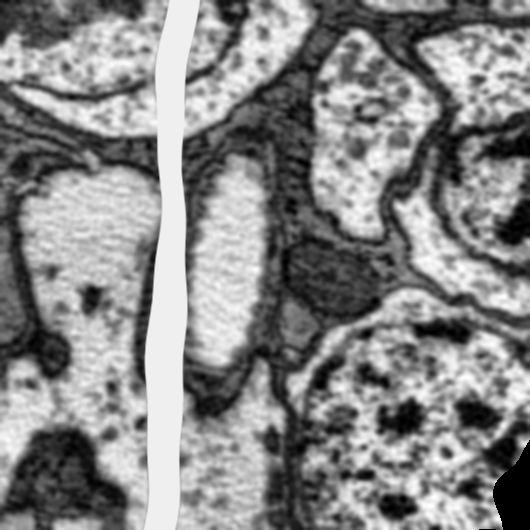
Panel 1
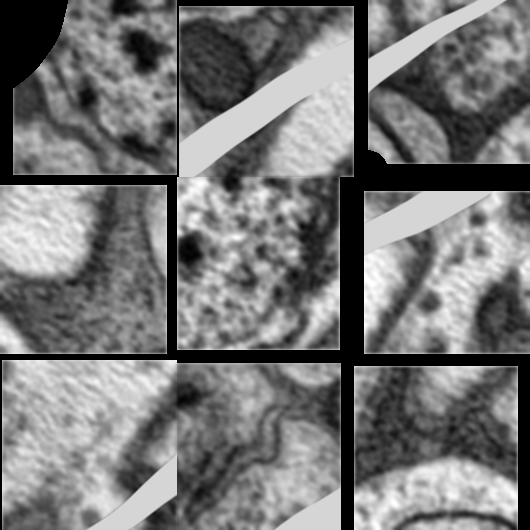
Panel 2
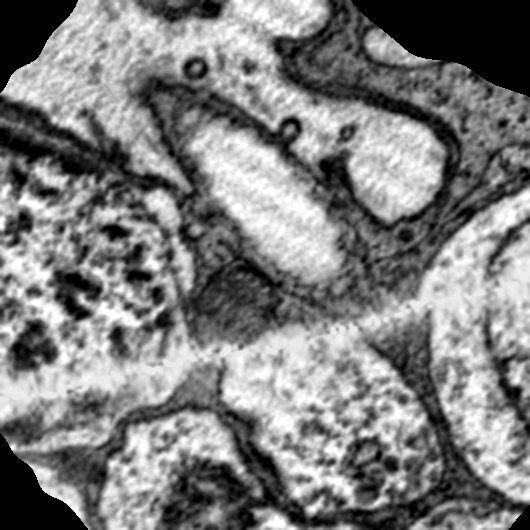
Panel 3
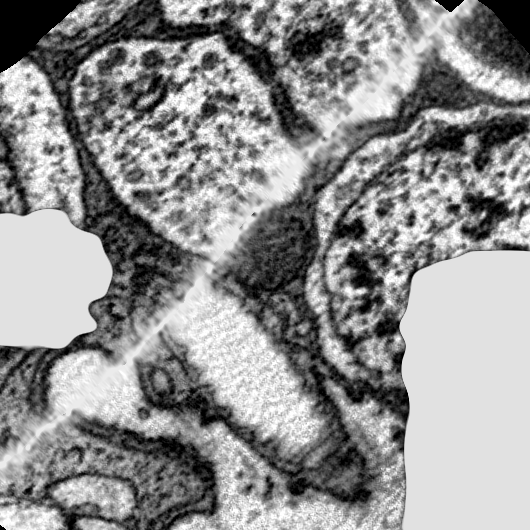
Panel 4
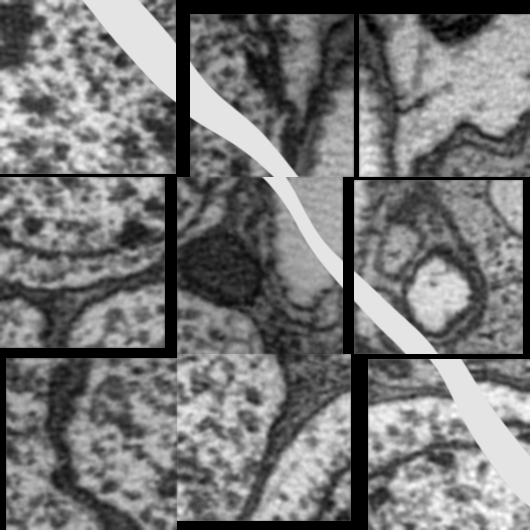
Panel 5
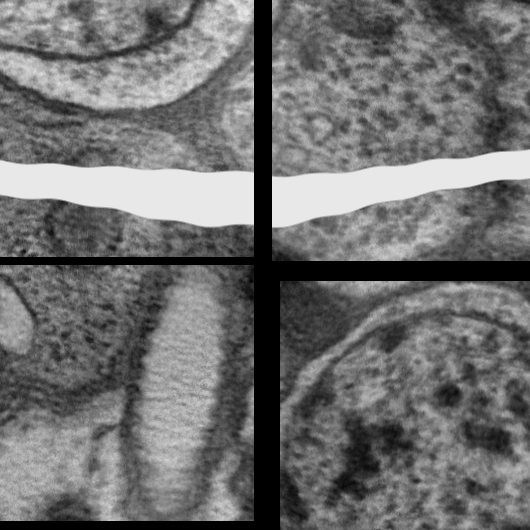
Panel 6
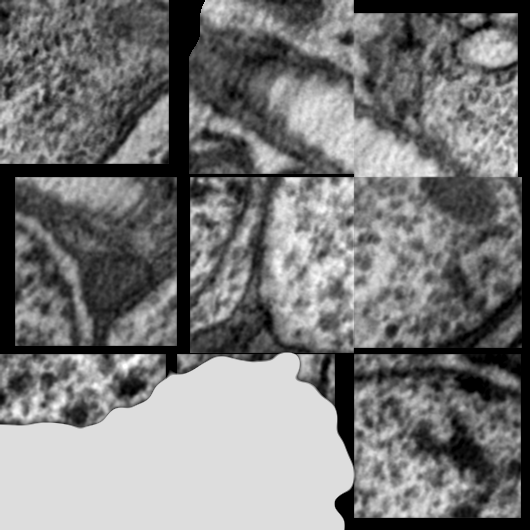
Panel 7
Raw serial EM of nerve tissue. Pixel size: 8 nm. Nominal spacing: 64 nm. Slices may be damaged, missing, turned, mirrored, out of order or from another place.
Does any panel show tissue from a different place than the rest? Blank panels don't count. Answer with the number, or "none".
none

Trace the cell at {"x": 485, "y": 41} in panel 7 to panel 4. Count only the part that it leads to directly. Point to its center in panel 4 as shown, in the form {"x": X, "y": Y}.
{"x": 113, "y": 498}

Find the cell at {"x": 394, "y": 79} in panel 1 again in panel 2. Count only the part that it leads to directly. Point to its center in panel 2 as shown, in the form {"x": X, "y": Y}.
{"x": 289, "y": 506}

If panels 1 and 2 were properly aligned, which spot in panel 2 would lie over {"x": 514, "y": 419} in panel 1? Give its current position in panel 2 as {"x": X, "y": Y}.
{"x": 108, "y": 32}

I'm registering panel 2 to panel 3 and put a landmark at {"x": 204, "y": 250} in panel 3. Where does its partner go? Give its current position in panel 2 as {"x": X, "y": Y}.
{"x": 263, "y": 28}

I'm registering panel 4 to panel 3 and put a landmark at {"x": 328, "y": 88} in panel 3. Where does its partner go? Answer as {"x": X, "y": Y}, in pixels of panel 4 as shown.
{"x": 165, "y": 459}

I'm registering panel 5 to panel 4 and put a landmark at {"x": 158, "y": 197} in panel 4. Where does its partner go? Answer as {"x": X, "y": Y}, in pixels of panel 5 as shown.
{"x": 242, "y": 382}

